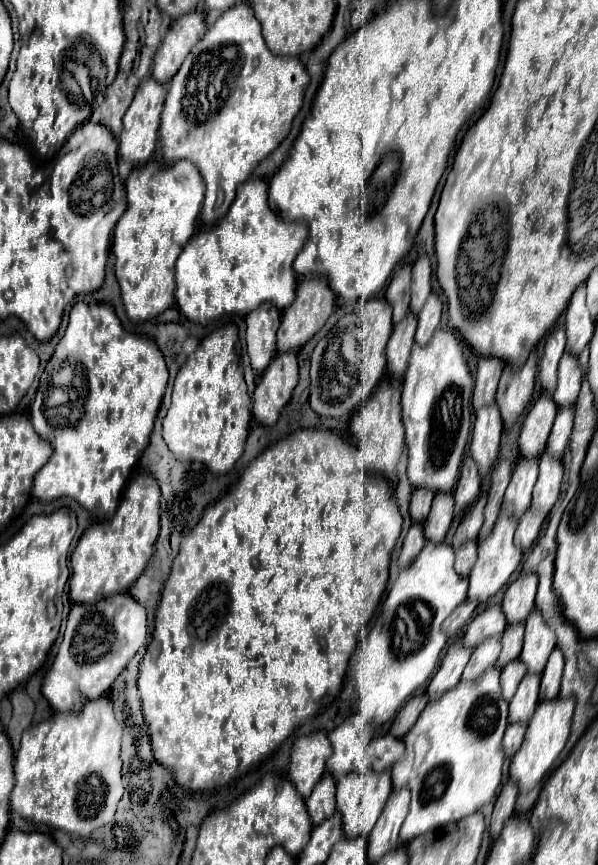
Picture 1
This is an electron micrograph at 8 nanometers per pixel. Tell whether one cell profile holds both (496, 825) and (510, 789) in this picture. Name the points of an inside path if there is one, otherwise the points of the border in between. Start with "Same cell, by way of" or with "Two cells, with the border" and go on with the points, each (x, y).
Same cell, by way of (505, 807)

